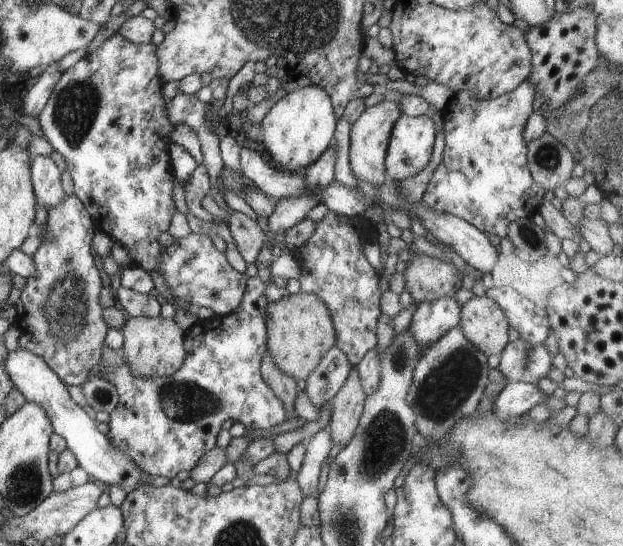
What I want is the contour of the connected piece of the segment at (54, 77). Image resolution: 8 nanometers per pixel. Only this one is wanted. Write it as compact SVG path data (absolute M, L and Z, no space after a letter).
M56 61L43 69L34 82L26 84L26 90L23 90L22 114L38 117L62 75L63 71Z

